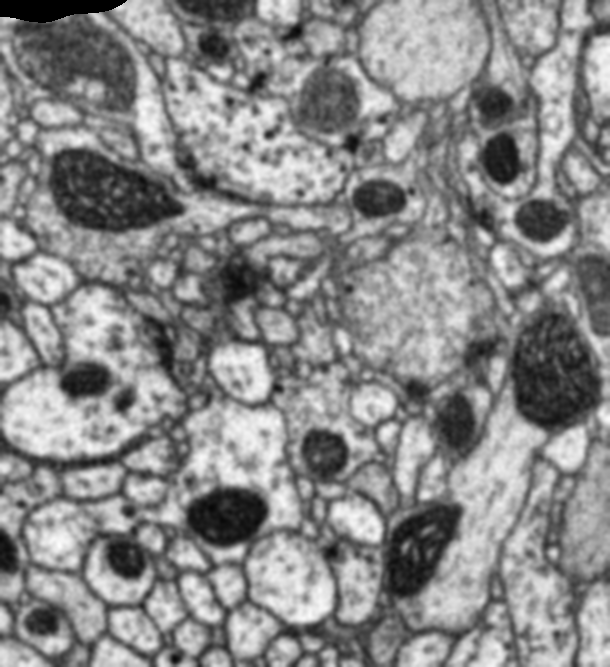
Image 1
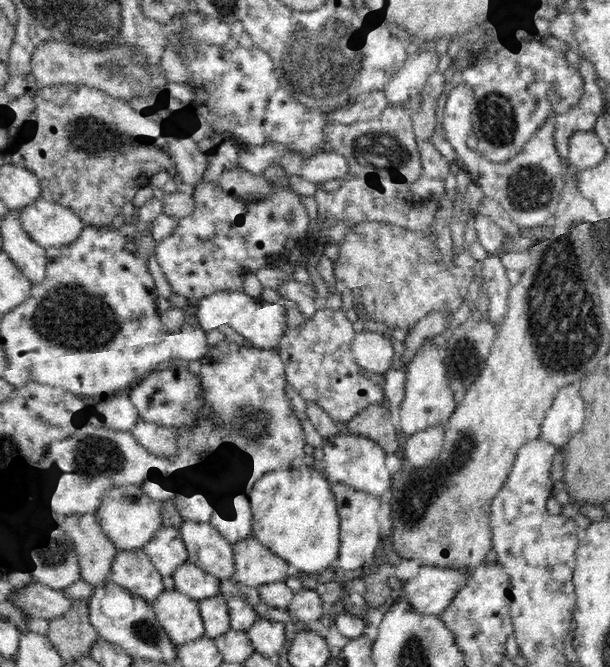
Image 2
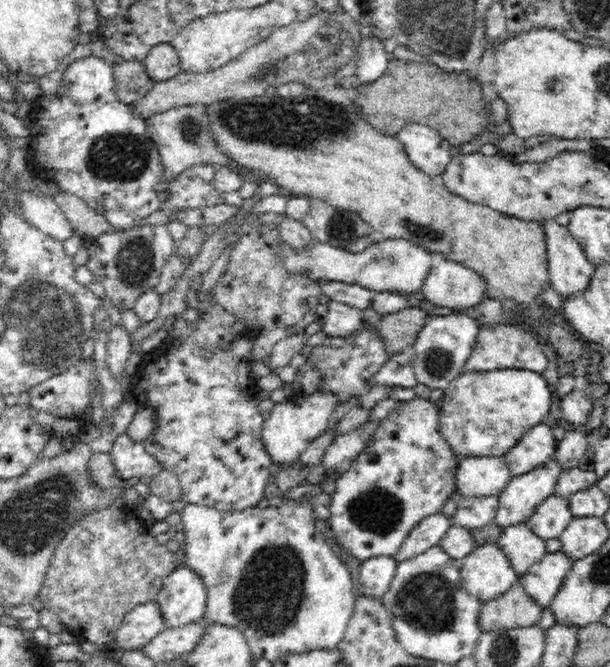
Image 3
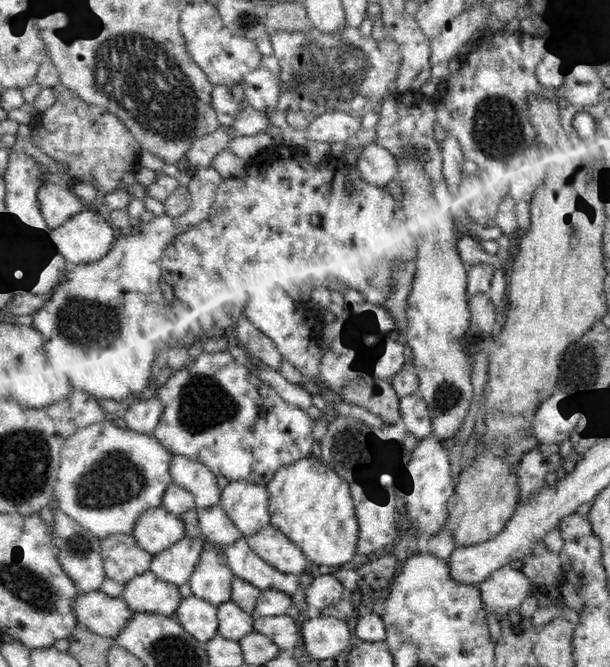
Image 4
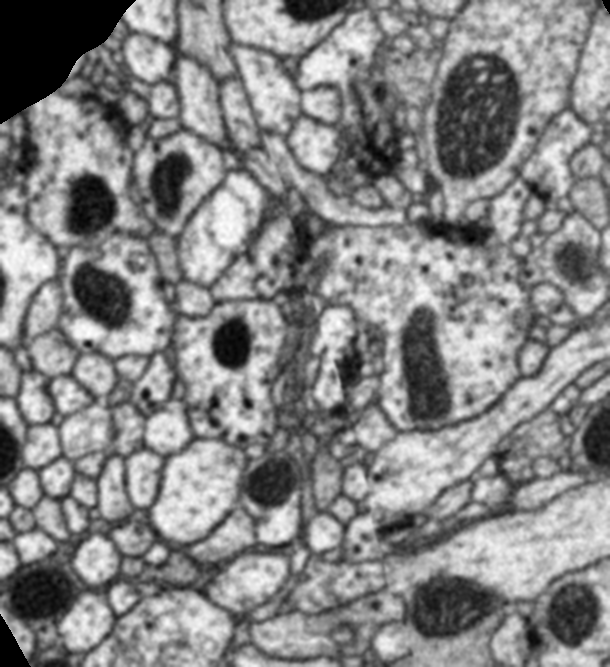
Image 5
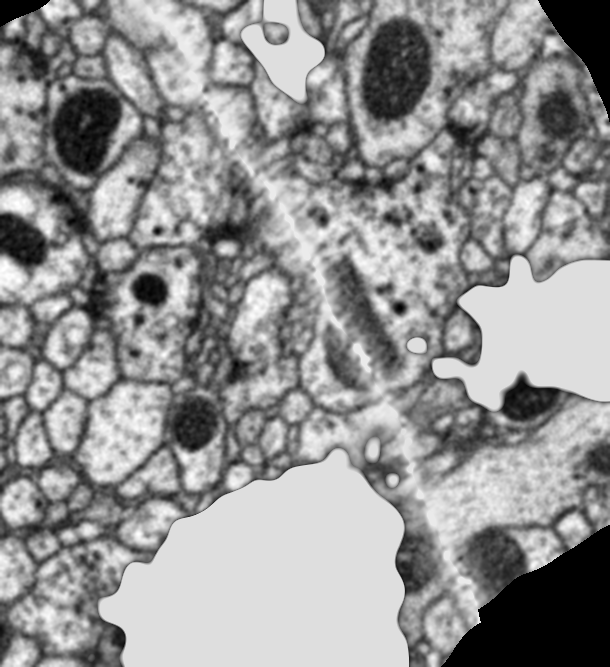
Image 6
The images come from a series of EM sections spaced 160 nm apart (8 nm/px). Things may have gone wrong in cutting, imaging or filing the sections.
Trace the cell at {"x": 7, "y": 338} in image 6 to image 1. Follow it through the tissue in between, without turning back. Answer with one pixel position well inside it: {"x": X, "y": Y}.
{"x": 118, "y": 569}

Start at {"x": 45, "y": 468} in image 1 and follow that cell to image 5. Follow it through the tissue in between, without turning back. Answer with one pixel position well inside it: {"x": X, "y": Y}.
{"x": 78, "y": 162}

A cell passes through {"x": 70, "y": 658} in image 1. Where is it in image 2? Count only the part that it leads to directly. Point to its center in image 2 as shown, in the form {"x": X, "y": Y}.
{"x": 73, "y": 636}

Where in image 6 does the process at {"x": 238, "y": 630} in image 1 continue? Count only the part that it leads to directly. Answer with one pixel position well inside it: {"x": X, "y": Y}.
{"x": 64, "y": 420}

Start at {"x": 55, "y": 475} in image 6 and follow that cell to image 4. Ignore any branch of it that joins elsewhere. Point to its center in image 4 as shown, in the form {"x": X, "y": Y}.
{"x": 325, "y": 591}

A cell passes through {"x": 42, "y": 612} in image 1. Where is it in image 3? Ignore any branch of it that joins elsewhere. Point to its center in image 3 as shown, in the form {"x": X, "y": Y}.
{"x": 502, "y": 656}

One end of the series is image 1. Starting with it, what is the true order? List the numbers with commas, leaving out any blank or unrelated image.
1, 2, 3, 4, 5, 6

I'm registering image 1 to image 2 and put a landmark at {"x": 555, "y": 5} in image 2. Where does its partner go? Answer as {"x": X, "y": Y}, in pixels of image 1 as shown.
{"x": 560, "y": 42}

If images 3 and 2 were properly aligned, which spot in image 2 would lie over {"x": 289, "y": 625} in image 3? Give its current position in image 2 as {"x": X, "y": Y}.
{"x": 49, "y": 340}

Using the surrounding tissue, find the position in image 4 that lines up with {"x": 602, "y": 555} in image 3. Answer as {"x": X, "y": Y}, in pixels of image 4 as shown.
{"x": 170, "y": 639}

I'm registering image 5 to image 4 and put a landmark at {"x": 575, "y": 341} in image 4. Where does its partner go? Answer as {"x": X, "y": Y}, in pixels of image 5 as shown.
{"x": 458, "y": 595}

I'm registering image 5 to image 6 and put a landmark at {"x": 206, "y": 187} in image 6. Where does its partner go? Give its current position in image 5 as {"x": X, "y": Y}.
{"x": 293, "y": 251}

